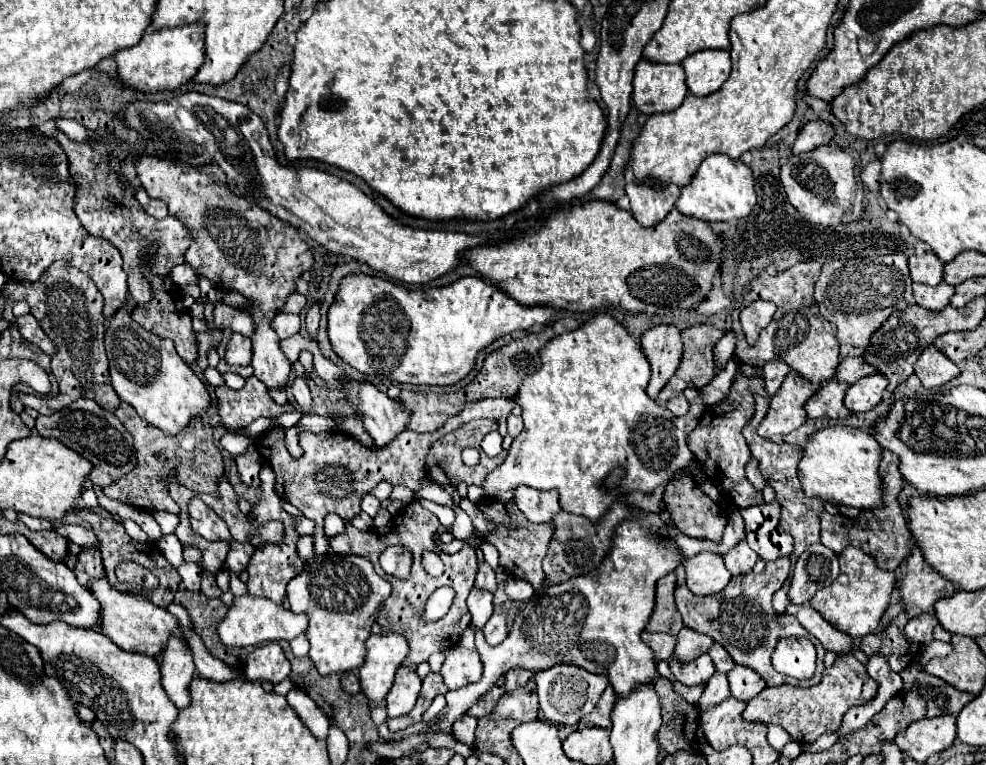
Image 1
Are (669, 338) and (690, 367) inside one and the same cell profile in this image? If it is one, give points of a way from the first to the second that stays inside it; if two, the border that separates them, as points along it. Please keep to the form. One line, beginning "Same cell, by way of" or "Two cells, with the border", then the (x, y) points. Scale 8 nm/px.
Two cells, with the border (655, 400), (680, 366), (683, 355), (681, 331)

